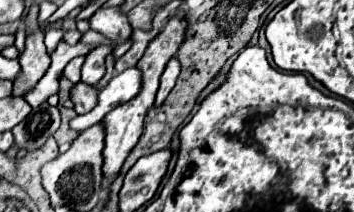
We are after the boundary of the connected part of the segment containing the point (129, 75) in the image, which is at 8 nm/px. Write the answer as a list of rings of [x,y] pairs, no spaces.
[[[127,68],[125,72],[115,74],[111,82],[101,90],[97,106],[91,112],[73,118],[71,128],[75,128],[77,132],[83,132],[85,128],[99,124],[107,112],[135,98],[139,90],[141,90],[141,70],[139,68]]]

